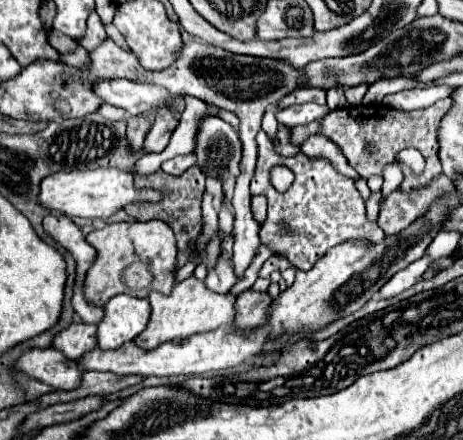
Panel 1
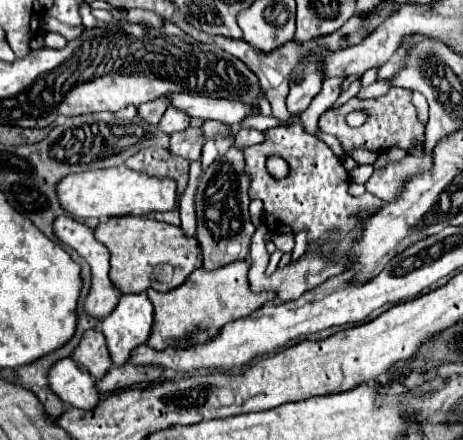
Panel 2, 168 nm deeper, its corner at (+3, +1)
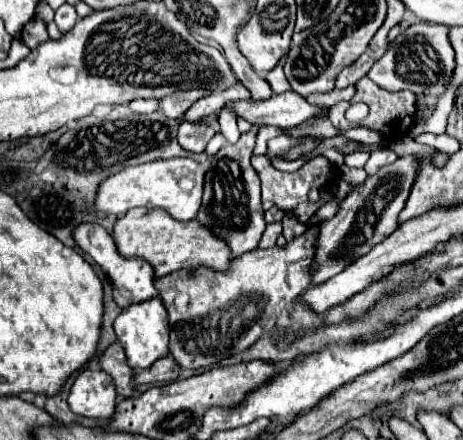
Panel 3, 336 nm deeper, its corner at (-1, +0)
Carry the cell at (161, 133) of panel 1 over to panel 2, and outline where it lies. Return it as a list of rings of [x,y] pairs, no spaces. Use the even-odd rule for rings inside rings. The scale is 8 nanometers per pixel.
[[[170,106],[164,112],[164,116],[162,116],[162,120],[160,120],[158,126],[162,126],[166,130],[166,134],[172,134],[172,132],[188,128],[190,126],[190,116],[186,116],[182,110],[176,110],[176,108]]]

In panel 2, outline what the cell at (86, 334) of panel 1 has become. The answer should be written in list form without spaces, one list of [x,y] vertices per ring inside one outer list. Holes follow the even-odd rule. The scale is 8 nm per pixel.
[[[88,330],[82,336],[72,358],[86,366],[96,380],[104,378],[106,372],[112,368],[112,360],[108,360],[110,352],[106,348],[106,338],[100,330]]]

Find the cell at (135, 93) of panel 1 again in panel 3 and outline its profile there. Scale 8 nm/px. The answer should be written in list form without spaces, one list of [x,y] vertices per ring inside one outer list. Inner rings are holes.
[[[294,91],[272,95],[264,101],[254,99],[240,99],[226,103],[236,117],[246,119],[252,125],[276,125],[276,127],[296,127],[304,123],[308,117],[316,115],[320,107],[310,105],[304,97]]]

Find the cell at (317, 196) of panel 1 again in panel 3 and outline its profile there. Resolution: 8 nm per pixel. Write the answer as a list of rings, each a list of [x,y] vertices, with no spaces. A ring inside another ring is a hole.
[[[254,155],[252,157],[252,167],[258,171],[260,181],[262,181],[262,201],[272,201],[282,211],[294,211],[300,203],[308,201],[308,191],[310,189],[314,189],[314,187],[324,189],[324,187],[332,185],[334,175],[338,175],[336,165],[332,161],[328,161],[324,155],[318,155],[318,157],[310,159],[306,165],[302,165],[294,173],[280,173],[272,165],[268,165],[266,155]]]

